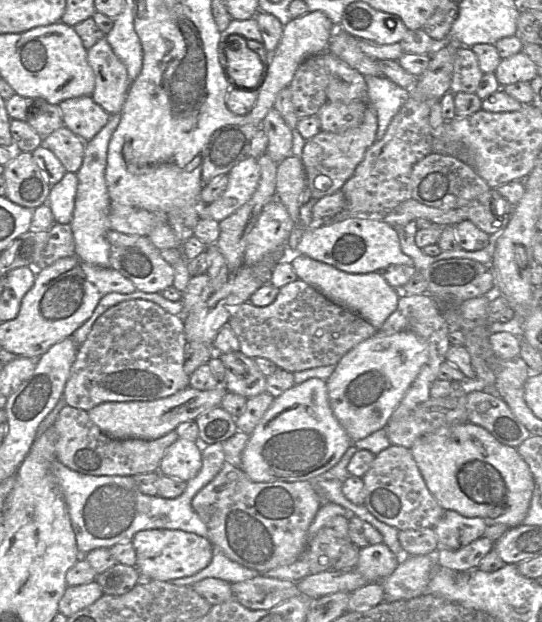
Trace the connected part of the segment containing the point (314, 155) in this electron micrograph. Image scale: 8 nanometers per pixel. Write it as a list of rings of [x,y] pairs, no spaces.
[[[366,106],[362,123],[343,133],[321,130],[308,139],[303,147],[301,160],[306,172],[307,187],[312,198],[321,199],[340,190],[362,161],[366,150],[375,142],[378,127],[377,114],[373,106]]]

